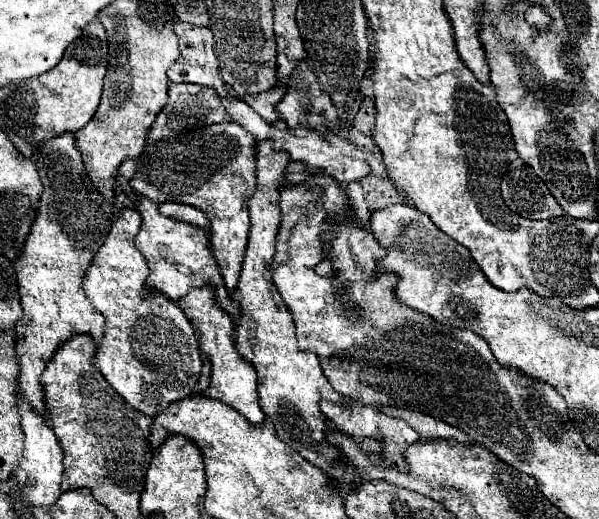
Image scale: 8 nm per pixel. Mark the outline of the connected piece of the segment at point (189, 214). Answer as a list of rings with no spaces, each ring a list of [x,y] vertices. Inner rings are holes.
[[[165,202],[159,206],[161,214],[165,216],[171,216],[171,218],[177,218],[177,220],[183,220],[187,224],[197,224],[199,228],[205,228],[209,230],[209,220],[205,218],[205,214],[201,214],[201,210],[193,208],[193,206],[185,206],[185,204],[177,204],[177,202]]]

